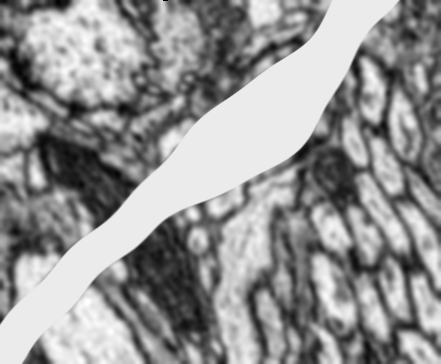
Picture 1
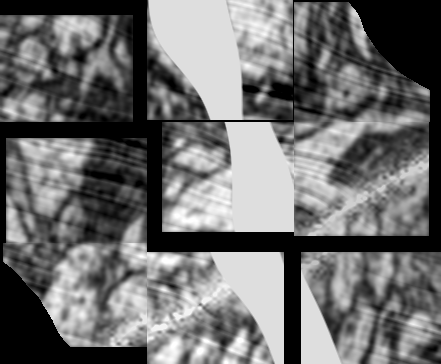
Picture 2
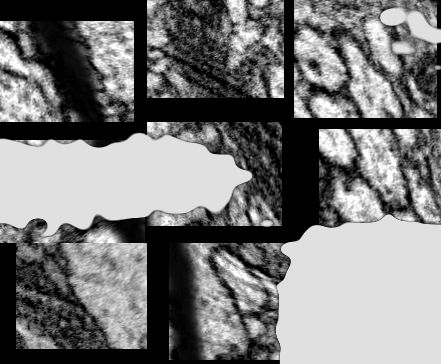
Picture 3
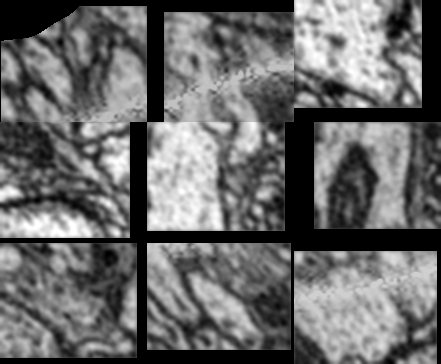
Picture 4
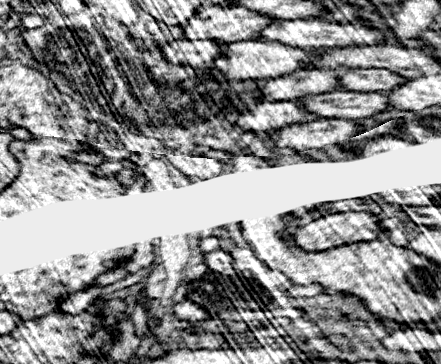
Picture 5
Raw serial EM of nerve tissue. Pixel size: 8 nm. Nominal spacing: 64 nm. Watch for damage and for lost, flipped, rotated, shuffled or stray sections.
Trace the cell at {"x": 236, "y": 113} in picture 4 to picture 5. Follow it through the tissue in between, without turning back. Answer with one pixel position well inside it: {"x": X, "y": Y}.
{"x": 244, "y": 259}

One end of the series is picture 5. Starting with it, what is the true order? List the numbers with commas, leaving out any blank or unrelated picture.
5, 3, 1, 2, 4

